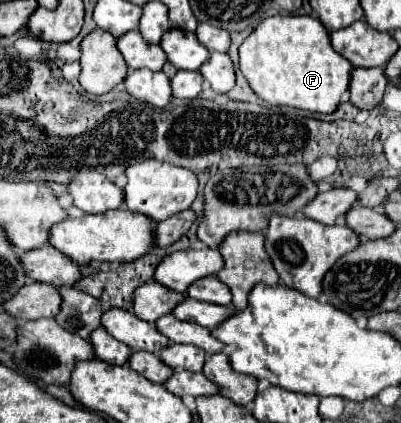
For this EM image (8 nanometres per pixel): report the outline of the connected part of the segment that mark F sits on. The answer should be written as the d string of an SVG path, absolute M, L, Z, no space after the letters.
M272 16L240 46L240 70L268 104L332 114L348 90L354 66L330 46L330 32L312 16Z

